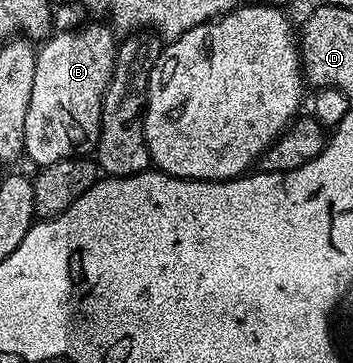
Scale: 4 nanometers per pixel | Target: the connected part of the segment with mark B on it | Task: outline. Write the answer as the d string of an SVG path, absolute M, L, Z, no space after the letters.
M85 23L65 33L53 32L36 50L24 153L39 167L87 154L95 150L100 137L102 103L116 66L118 37L107 24L92 24Z

